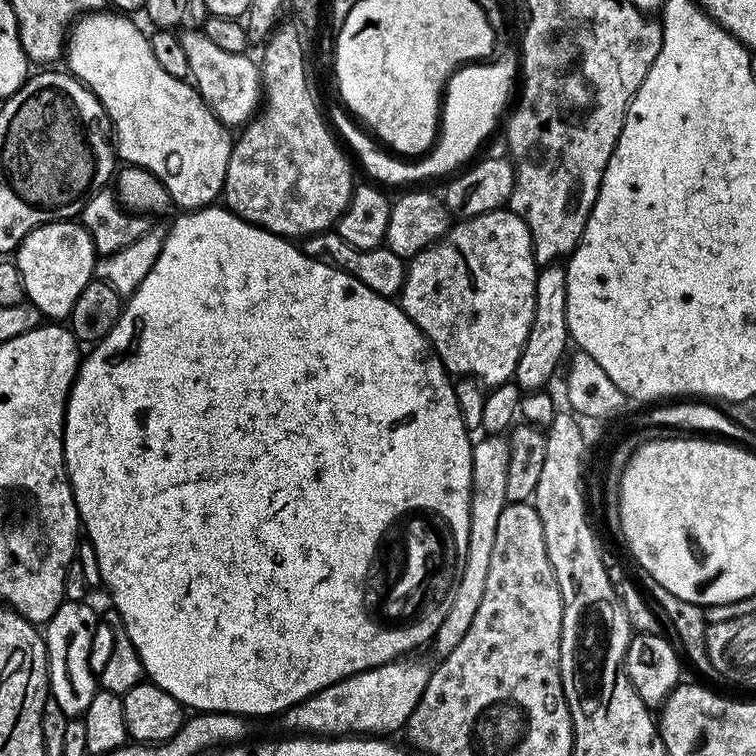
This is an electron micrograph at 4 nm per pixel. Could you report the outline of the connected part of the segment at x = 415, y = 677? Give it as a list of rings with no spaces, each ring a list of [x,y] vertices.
[[[401,658],[398,660],[391,660],[388,664],[383,664],[382,666],[378,666],[377,668],[371,668],[370,670],[366,670],[365,672],[359,672],[358,674],[354,674],[353,676],[347,676],[344,680],[339,680],[338,682],[334,682],[330,686],[326,686],[322,690],[318,690],[313,696],[308,696],[302,702],[298,702],[293,708],[287,708],[286,711],[282,714],[282,720],[284,720],[284,724],[289,729],[287,730],[292,734],[311,734],[313,736],[319,736],[321,738],[339,738],[342,736],[370,736],[373,738],[383,737],[385,734],[392,734],[388,732],[396,732],[405,727],[408,723],[408,719],[410,718],[410,714],[414,714],[414,710],[418,706],[418,702],[422,698],[422,694],[426,690],[426,686],[428,685],[428,677],[430,675],[429,665],[424,665],[420,660],[408,660],[412,658]]]

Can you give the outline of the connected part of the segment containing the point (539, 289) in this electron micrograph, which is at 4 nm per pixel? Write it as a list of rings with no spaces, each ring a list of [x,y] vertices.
[[[560,262],[546,264],[536,273],[534,322],[530,326],[522,358],[518,358],[514,384],[517,384],[520,390],[543,389],[547,385],[544,383],[555,374],[567,348],[570,348],[570,337],[566,322],[566,268]]]

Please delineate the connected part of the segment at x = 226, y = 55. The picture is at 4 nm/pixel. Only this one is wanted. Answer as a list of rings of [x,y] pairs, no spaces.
[[[196,30],[196,32],[181,31],[179,37],[183,49],[186,50],[186,59],[190,62],[188,75],[191,83],[196,91],[200,93],[200,97],[212,107],[212,113],[229,129],[236,130],[247,125],[248,121],[256,115],[262,103],[262,81],[259,63],[255,59],[252,61],[251,55],[243,52],[230,54],[230,50],[222,50],[218,46],[214,46],[214,42],[210,42],[210,38],[206,38],[203,30]]]

